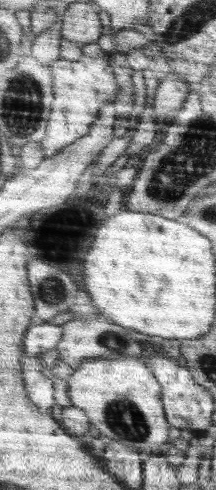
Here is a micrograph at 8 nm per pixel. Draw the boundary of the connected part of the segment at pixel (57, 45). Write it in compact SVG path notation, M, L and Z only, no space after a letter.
M62 17L57 20L53 27L49 27L47 32L36 35L32 41L32 56L39 62L53 66L61 60L61 42L63 42L64 21Z

